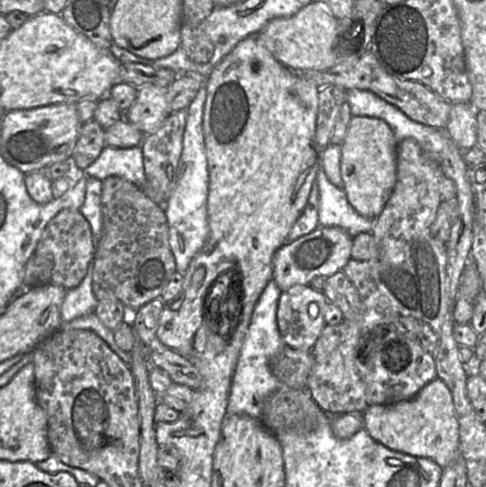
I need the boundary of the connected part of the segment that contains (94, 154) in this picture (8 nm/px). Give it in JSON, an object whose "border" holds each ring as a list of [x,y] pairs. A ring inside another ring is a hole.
{"border":[[[95,120],[83,124],[71,157],[74,169],[84,171],[98,158],[105,147],[105,128]]]}

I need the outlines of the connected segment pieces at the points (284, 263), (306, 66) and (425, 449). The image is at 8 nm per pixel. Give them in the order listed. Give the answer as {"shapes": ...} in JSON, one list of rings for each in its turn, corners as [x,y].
{"shapes":[[[[319,226],[312,233],[284,244],[273,256],[273,281],[281,291],[293,292],[293,287],[305,287],[318,277],[329,277],[343,271],[352,258],[353,237],[339,227]]],[[[313,1],[291,17],[269,21],[257,35],[273,57],[292,71],[324,71],[337,64],[334,42],[339,20],[320,2]]],[[[438,377],[407,400],[368,405],[363,417],[363,427],[369,435],[389,449],[429,458],[443,469],[454,463],[460,454],[459,425],[453,397],[447,385]]]]}

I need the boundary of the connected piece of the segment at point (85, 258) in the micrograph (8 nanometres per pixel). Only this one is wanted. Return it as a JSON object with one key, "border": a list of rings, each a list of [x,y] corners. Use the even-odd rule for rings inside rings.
{"border":[[[64,209],[47,224],[34,254],[53,261],[51,283],[69,290],[77,287],[85,278],[95,252],[93,234],[87,219],[80,210]]]}

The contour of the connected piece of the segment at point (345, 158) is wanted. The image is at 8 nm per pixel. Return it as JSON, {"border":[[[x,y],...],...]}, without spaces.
{"border":[[[353,116],[341,145],[341,178],[350,205],[361,216],[376,219],[386,205],[397,180],[397,140],[382,119]]]}

